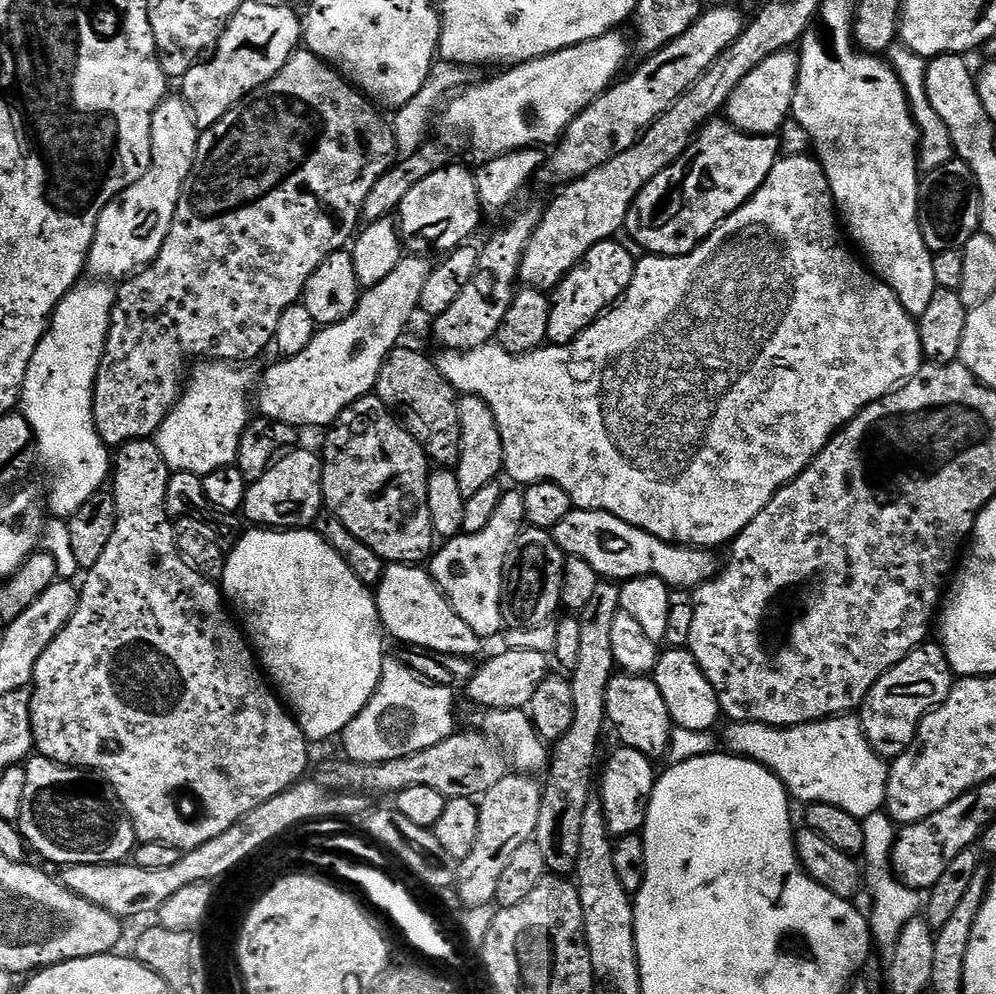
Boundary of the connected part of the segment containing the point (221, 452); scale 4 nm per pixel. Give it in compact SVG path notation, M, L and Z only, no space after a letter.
M208 360L197 364L200 365L197 368L195 365L187 377L184 390L180 394L180 401L172 407L168 418L162 422L160 431L156 433L154 439L162 458L168 463L172 472L192 472L202 478L219 468L231 468L235 465L238 442L242 442L242 434L250 422L248 404L250 408L254 376L252 380L251 374L244 372L248 370L219 360Z

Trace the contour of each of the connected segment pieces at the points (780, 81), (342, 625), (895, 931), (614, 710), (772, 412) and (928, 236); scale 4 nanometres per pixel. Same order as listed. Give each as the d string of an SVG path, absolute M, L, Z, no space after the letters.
M795 51L779 52L766 58L766 62L750 70L750 74L738 82L738 90L730 94L726 105L728 123L747 136L776 136L790 118L799 73L800 58Z
M256 526L248 531L227 553L223 595L258 653L267 679L296 717L296 723L309 741L339 737L347 724L370 702L382 678L386 636L373 589L358 582L350 566L346 566L346 562L342 562L336 551L314 530L269 530Z
M887 811L872 812L864 816L863 826L864 854L862 857L862 880L872 898L872 912L869 911L869 924L872 930L873 947L876 958L879 958L881 967L888 969L893 965L895 947L906 922L915 919L922 910L922 898L917 889L901 884L892 870L892 850L898 831Z
M613 675L606 690L607 723L616 731L621 745L633 748L650 758L663 757L672 742L674 725L670 718L670 710L666 710L666 702L662 699L662 690L658 690L655 679L648 676Z
M781 155L776 161L776 165L770 170L766 182L747 200L739 210L730 214L721 224L719 224L705 240L692 252L687 252L685 256L653 256L647 254L642 259L636 261L636 273L632 279L632 285L624 293L622 302L608 309L599 320L587 328L577 340L571 344L559 346L545 346L536 349L535 352L527 352L525 356L515 356L500 347L499 343L484 344L481 348L475 348L469 352L441 351L438 356L440 373L449 380L456 388L457 393L466 396L477 396L482 398L490 406L494 418L498 422L498 430L502 434L502 450L504 451L504 472L512 480L517 480L517 485L527 486L537 484L543 480L553 480L566 494L570 494L573 505L576 508L585 508L595 512L609 512L614 514L614 518L622 518L630 526L638 530L646 530L646 534L654 534L654 538L662 538L667 544L679 544L689 548L703 548L705 550L719 549L719 544L727 545L736 539L736 535L769 504L776 491L784 488L798 474L802 474L812 465L812 461L826 447L833 436L843 430L863 408L868 408L872 404L877 404L884 396L896 391L901 384L906 383L910 378L914 378L924 367L926 361L922 354L922 342L920 341L920 325L902 306L902 302L894 294L894 290L880 279L875 271L863 268L856 261L857 253L844 245L845 237L842 235L842 224L838 219L838 209L836 201L832 199L832 191L828 185L828 179L824 173L824 167L820 161L811 155L786 156Z
M953 158L938 169L930 169L923 173L920 182L920 233L926 242L929 252L945 252L946 250L963 250L966 242L974 238L980 227L980 189L976 186L976 175L967 162Z

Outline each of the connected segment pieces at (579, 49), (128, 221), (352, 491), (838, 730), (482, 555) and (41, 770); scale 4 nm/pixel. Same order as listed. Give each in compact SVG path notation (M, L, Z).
M620 30L607 32L578 46L523 61L485 84L473 83L456 94L461 96L451 97L444 120L468 136L480 158L501 156L519 148L555 145L570 122L617 83L619 72L628 60L628 48L630 52L629 37L627 40L622 33Z
M169 95L158 106L158 110L154 110L154 118L152 119L152 161L150 166L146 170L146 174L142 174L142 178L138 178L138 182L134 182L125 192L121 192L115 200L111 200L107 206L102 210L102 214L98 218L98 226L96 227L96 233L94 234L94 242L92 243L91 250L88 251L88 263L86 265L89 273L93 272L93 277L99 278L104 282L120 282L125 278L137 273L141 268L148 267L151 264L152 259L158 254L158 250L162 250L162 242L166 242L166 234L170 230L170 226L174 222L174 214L176 213L176 207L178 206L178 198L182 194L184 189L184 183L188 181L189 174L192 173L192 167L196 161L196 147L200 141L201 129L196 126L196 119L192 117L192 112L188 109L188 104L179 95Z
M375 394L358 398L358 402L342 410L326 435L322 451L324 469L320 479L325 509L338 517L354 538L366 542L366 546L370 546L370 550L388 564L423 565L434 552L434 533L426 498L430 461L423 446Z
M845 714L833 716L826 720L817 720L815 724L796 724L793 728L771 728L768 724L738 724L727 725L729 728L722 736L724 744L733 756L742 756L745 760L754 760L763 768L769 768L788 790L793 801L804 800L809 804L834 804L856 800L859 796L877 795L883 789L888 779L889 765L883 756L878 755L870 746L864 733L864 727L855 715Z
M505 491L502 502L498 502L498 510L494 510L493 517L486 522L483 530L464 532L443 541L430 560L434 582L442 589L450 606L454 606L458 618L462 618L462 622L466 622L466 626L482 638L496 636L506 628L500 609L504 560L526 527L524 494L523 491L516 491Z
M33 754L23 765L26 794L18 827L28 847L44 860L59 866L118 864L127 861L138 847L136 827L122 806L112 783L98 772L71 768Z

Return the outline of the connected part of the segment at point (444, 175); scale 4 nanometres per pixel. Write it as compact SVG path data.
M453 162L448 167L422 178L406 198L402 198L398 209L400 243L409 253L431 257L432 252L447 254L461 247L476 232L482 213L478 202L478 186L471 171L459 168Z

